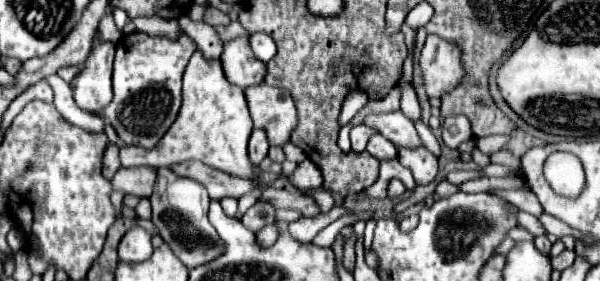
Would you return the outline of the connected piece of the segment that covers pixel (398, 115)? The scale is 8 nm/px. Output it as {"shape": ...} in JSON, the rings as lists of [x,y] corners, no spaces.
{"shape":[[[402,111],[386,113],[386,115],[370,115],[364,121],[370,127],[376,127],[380,135],[392,141],[396,147],[422,147],[422,141],[414,129],[414,123],[402,115]]]}

